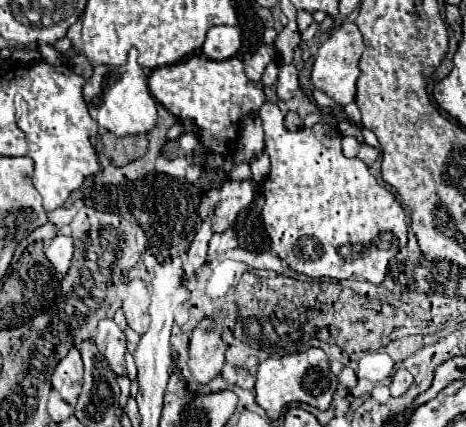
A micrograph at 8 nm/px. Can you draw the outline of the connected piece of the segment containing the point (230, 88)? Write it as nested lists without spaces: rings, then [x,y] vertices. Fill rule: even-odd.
[[[191,56],[179,64],[157,68],[149,76],[149,90],[179,120],[193,120],[199,128],[199,140],[203,146],[223,156],[231,156],[235,150],[241,114],[259,110],[265,102],[263,90],[247,80],[239,58],[215,62],[203,56]]]

